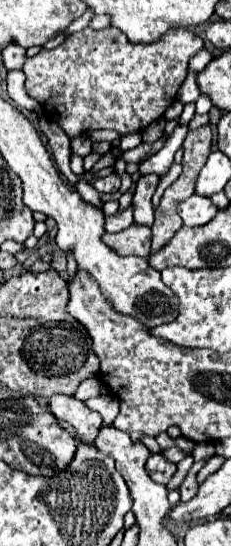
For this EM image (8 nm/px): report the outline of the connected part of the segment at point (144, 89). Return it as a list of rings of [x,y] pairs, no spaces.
[[[86,27],[78,33],[72,33],[56,49],[40,51],[38,55],[26,59],[22,71],[26,73],[28,95],[44,107],[46,117],[56,121],[70,139],[96,129],[114,129],[122,135],[128,135],[144,131],[152,121],[164,115],[172,101],[176,101],[176,93],[186,79],[188,61],[200,49],[202,39],[188,29],[170,29],[164,37],[152,43],[130,43],[128,37],[114,27],[100,31]]]

